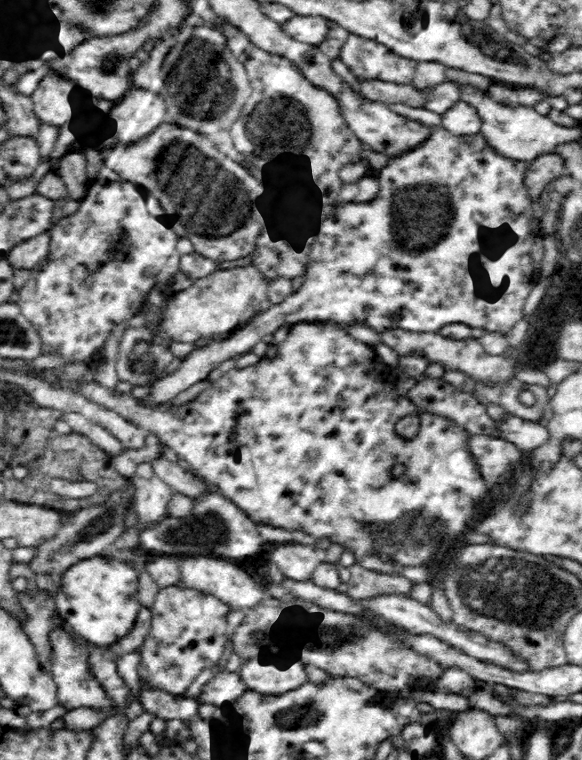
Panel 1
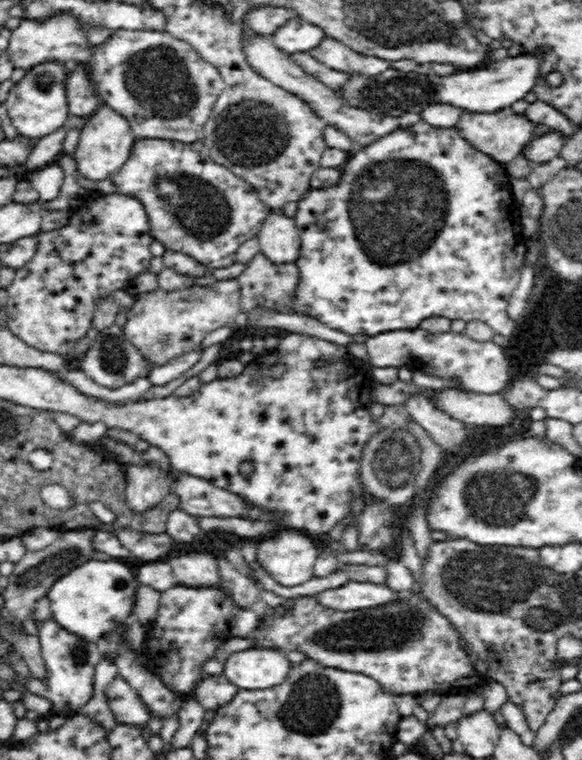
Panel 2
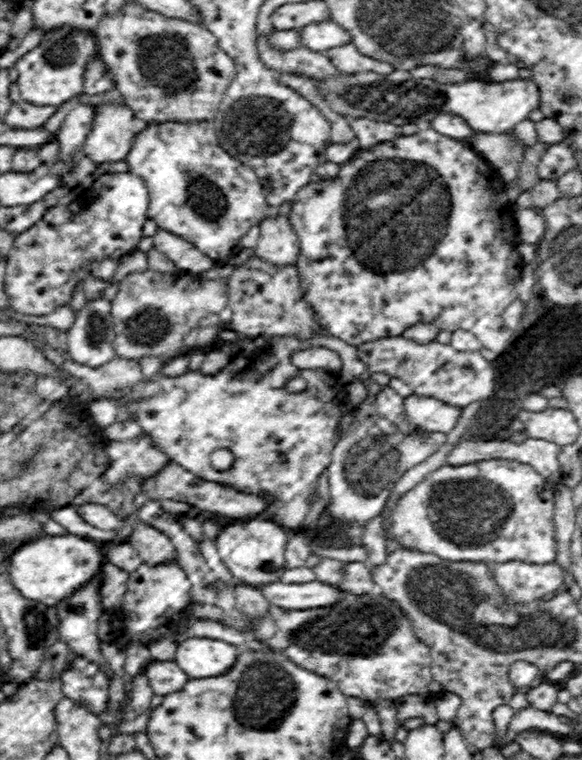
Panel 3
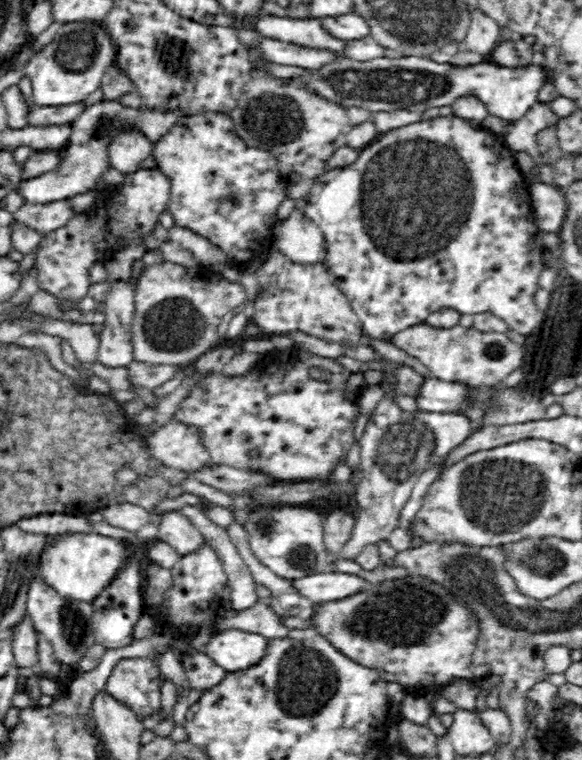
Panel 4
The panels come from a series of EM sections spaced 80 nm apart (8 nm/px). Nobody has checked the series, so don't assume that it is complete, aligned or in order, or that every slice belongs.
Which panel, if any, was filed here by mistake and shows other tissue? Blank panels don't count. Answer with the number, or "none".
none

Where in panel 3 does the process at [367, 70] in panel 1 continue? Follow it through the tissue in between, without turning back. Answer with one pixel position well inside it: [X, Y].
[347, 58]

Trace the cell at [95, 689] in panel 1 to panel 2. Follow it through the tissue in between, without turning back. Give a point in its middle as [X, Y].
[70, 662]

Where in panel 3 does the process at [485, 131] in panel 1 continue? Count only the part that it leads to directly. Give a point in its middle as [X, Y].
[505, 153]

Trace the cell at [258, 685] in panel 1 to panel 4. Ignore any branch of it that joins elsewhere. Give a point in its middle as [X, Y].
[235, 650]

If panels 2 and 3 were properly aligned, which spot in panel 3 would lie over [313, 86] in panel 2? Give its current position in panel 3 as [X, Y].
[324, 87]

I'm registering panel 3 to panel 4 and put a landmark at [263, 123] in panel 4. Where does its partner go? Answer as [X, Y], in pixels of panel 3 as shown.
[247, 127]

